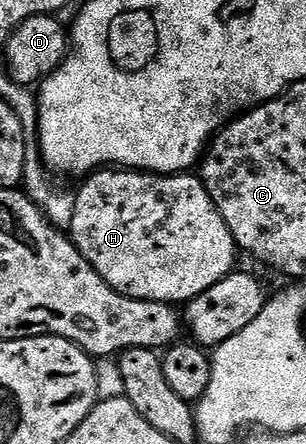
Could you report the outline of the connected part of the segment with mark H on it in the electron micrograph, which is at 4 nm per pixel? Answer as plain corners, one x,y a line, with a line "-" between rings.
97,170
83,181
84,189
75,193
76,205
74,206
74,222
70,229
70,239
75,244
76,249
94,266
96,273
112,287
115,292
122,293
123,296
129,296
135,300
153,300
163,304
173,306
183,306
189,300
193,300
198,294
210,290
222,278
226,278
237,267
236,256
238,249
222,214
214,206
210,194
204,189
199,175
196,174
173,174
171,176
161,176
159,174
149,174
135,170

